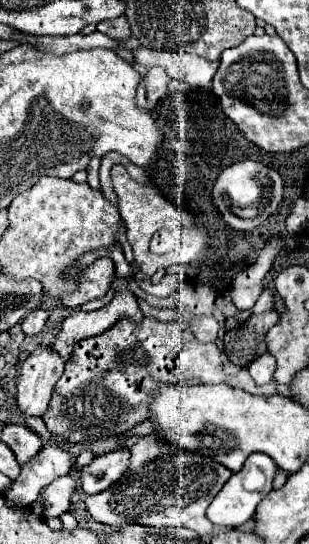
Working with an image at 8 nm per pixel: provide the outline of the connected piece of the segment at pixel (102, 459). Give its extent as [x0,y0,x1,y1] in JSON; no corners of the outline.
[79,447,129,495]

